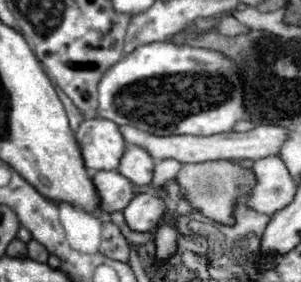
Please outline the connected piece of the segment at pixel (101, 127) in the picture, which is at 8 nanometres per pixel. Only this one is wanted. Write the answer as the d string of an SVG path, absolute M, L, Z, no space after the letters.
M105 118L83 120L75 132L87 170L115 170L125 150L119 126Z

